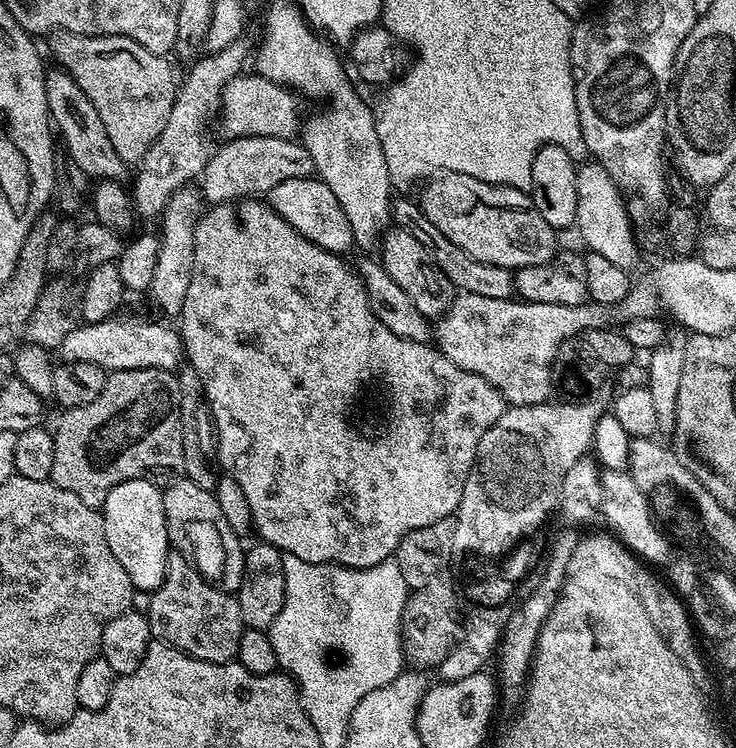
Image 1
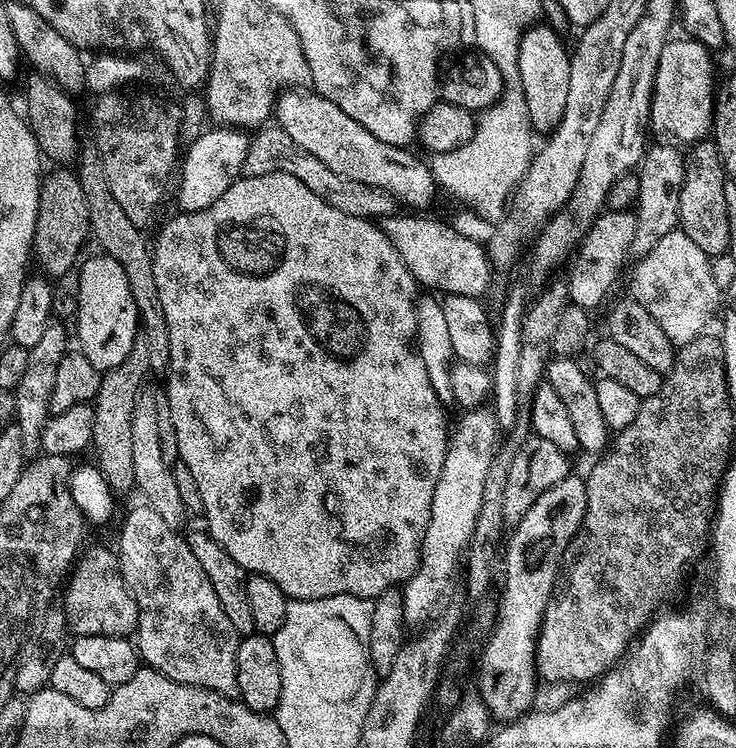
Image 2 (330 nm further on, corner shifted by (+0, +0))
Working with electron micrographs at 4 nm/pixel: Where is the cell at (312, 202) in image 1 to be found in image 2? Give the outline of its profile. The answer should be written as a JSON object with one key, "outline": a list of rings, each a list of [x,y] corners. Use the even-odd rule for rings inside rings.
{"outline":[[[424,214],[400,215],[383,217],[382,227],[386,238],[390,238],[392,245],[398,250],[398,258],[406,262],[417,285],[424,287],[425,284],[428,287],[425,289],[435,290],[440,294],[466,294],[484,298],[492,284],[494,269],[483,243],[479,244],[474,237],[451,228],[444,220],[420,216]]]}

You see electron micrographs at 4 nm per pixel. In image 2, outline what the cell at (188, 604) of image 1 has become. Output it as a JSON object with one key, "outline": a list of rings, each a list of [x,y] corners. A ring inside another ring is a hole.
{"outline":[[[146,506],[139,507],[129,510],[120,528],[118,555],[124,585],[128,587],[128,593],[140,611],[134,643],[141,661],[179,684],[208,688],[211,692],[235,697],[236,651],[242,637],[236,633],[230,618],[226,618],[226,613],[222,611],[222,602],[218,602],[218,594],[214,594],[214,586],[210,586],[206,570],[198,566],[198,558],[194,558],[194,550],[190,550],[187,539],[177,529],[166,526],[166,521],[159,514],[154,514],[154,510]]]}

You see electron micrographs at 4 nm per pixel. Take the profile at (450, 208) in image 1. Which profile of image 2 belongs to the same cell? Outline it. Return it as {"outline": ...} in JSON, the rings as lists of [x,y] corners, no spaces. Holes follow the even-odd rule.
{"outline":[[[285,90],[276,97],[274,120],[283,132],[290,134],[302,150],[310,150],[314,158],[326,162],[334,174],[354,178],[354,182],[366,182],[366,186],[378,186],[389,192],[401,205],[409,204],[409,209],[420,210],[438,193],[432,169],[416,156],[408,153],[407,147],[390,146],[382,138],[374,138],[366,126],[354,122],[346,110],[320,95],[315,90]]]}

